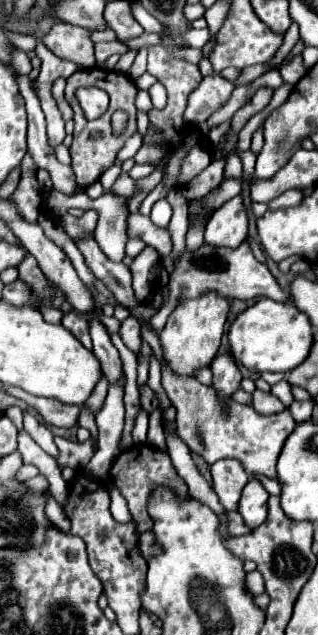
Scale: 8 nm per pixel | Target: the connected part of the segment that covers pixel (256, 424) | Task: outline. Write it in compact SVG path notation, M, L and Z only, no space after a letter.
M162 368L162 386L178 412L176 432L190 452L204 458L206 464L214 464L220 458L238 458L248 474L276 478L280 448L296 426L288 408L278 414L258 414L252 406L238 404L236 400L220 400L212 386L204 386L196 378L176 376L170 368Z

